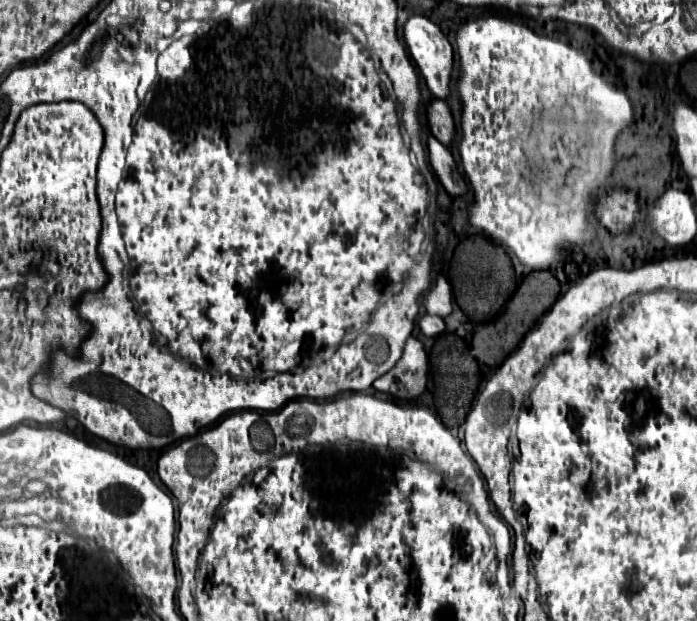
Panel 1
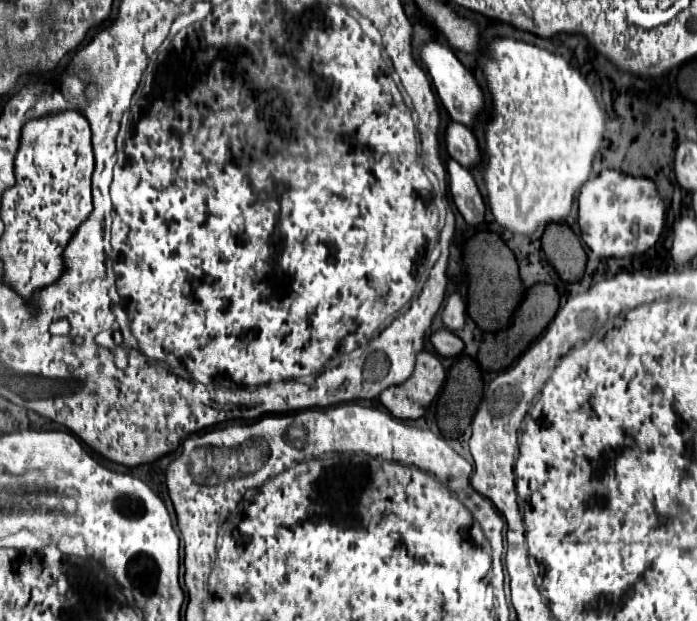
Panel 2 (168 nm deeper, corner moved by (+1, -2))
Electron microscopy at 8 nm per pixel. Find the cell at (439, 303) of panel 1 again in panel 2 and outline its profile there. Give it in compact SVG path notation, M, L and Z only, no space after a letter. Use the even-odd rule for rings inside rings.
M459 293L449 295L445 309L443 309L443 323L447 329L451 331L459 331L465 327L467 321L467 313L465 313L465 301Z

